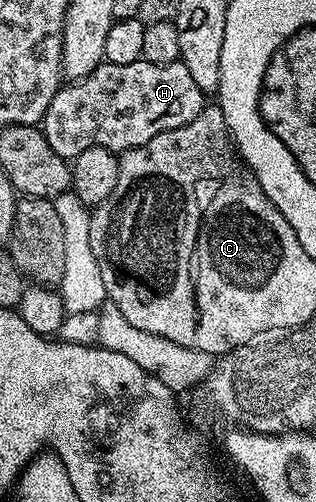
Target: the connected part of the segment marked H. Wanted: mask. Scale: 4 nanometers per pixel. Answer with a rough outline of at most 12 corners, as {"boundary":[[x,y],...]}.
{"boundary":[[179,60],[101,62],[58,89],[50,150],[117,154],[186,126],[206,93]]}

